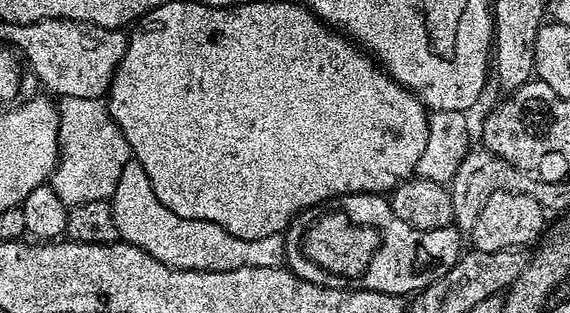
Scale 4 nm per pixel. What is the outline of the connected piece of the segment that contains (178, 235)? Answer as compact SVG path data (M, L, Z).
M134 158L126 162L122 176L118 179L110 199L114 224L118 226L120 240L125 244L138 246L146 250L150 258L158 258L171 268L178 270L238 270L242 266L270 266L279 268L284 264L284 237L267 236L266 238L234 238L222 226L205 220L187 220L162 206L146 178L146 170Z

